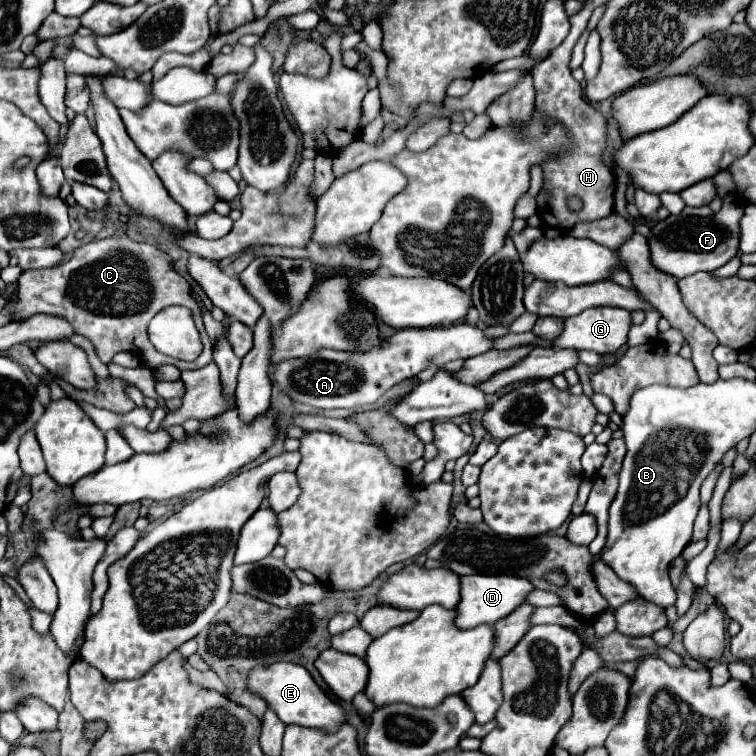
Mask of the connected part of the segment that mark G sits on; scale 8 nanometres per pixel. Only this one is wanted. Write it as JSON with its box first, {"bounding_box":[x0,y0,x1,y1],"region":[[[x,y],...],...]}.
{"bounding_box":[553,306,631,354],"region":[[[601,306],[601,308],[589,308],[583,310],[577,316],[571,316],[565,320],[563,334],[553,340],[557,348],[573,348],[573,350],[593,350],[597,354],[611,354],[617,352],[627,342],[627,332],[631,328],[631,312]]]}

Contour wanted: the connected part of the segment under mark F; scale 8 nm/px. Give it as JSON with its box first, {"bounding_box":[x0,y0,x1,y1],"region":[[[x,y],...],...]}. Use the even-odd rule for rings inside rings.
{"bounding_box":[649,196,743,278],"region":[[[735,196],[723,198],[723,208],[719,212],[713,212],[709,206],[691,208],[685,206],[685,210],[677,216],[669,216],[667,220],[655,222],[651,226],[649,234],[649,252],[651,252],[651,264],[659,268],[661,272],[667,272],[669,276],[685,278],[699,270],[713,272],[719,266],[727,264],[729,258],[733,258],[739,250],[739,220],[743,216],[743,206],[735,200]]]}

